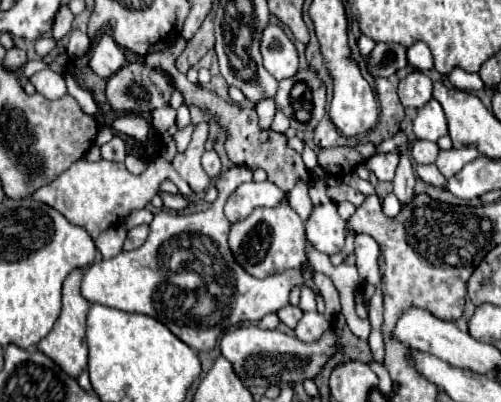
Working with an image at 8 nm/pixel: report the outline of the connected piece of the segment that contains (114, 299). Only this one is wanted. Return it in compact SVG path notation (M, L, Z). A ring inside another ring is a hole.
M232 167L220 175L216 185L222 185L222 189L210 209L190 215L160 211L154 215L150 235L142 247L122 251L112 259L102 259L86 267L82 295L90 303L128 313L144 313L162 321L194 351L210 351L224 329L236 323L254 323L266 313L286 307L290 289L302 285L302 271L256 279L234 261L228 247L230 221L224 215L224 205L238 185L252 181L252 171L248 167L244 169L242 173L238 167ZM210 309L212 317L204 317L202 311Z

